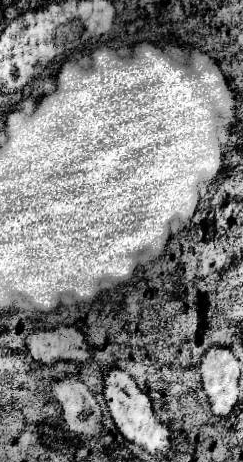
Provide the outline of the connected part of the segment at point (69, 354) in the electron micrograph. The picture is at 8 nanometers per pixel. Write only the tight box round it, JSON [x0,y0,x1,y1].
[26,327,94,365]

